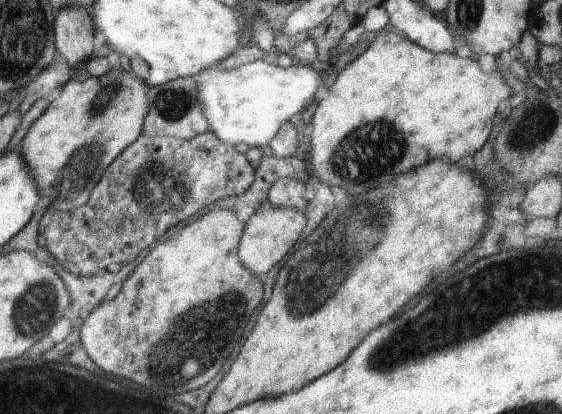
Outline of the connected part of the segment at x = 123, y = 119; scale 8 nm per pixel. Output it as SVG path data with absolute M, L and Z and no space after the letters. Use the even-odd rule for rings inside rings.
M122 66L110 68L106 75L91 76L84 81L71 79L64 84L60 96L56 97L32 124L18 147L31 170L35 172L39 190L46 197L50 197L49 212L70 212L84 205L107 167L119 158L128 146L134 145L142 137L143 123L148 110L151 109L149 89L142 78L137 78L131 70L124 70Z

